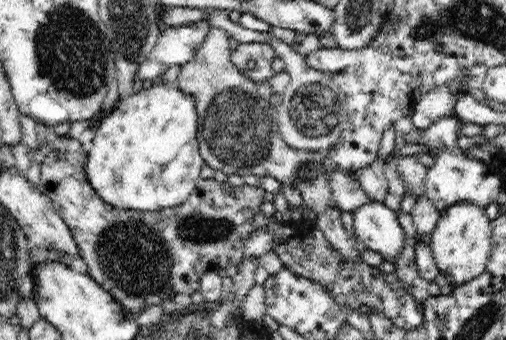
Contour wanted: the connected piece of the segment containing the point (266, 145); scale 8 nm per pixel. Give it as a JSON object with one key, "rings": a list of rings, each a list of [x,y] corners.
{"rings":[[[210,28],[205,41],[195,58],[181,66],[175,87],[186,95],[193,96],[197,108],[197,143],[201,158],[215,171],[229,175],[269,176],[283,187],[292,187],[302,198],[304,207],[315,212],[320,219],[331,208],[337,208],[333,200],[333,189],[329,179],[335,170],[357,180],[364,193],[374,201],[383,201],[388,193],[383,161],[375,160],[367,167],[348,171],[340,169],[330,158],[326,149],[311,151],[289,147],[278,129],[278,108],[258,93],[259,85],[231,62],[229,32],[221,28]]]}

